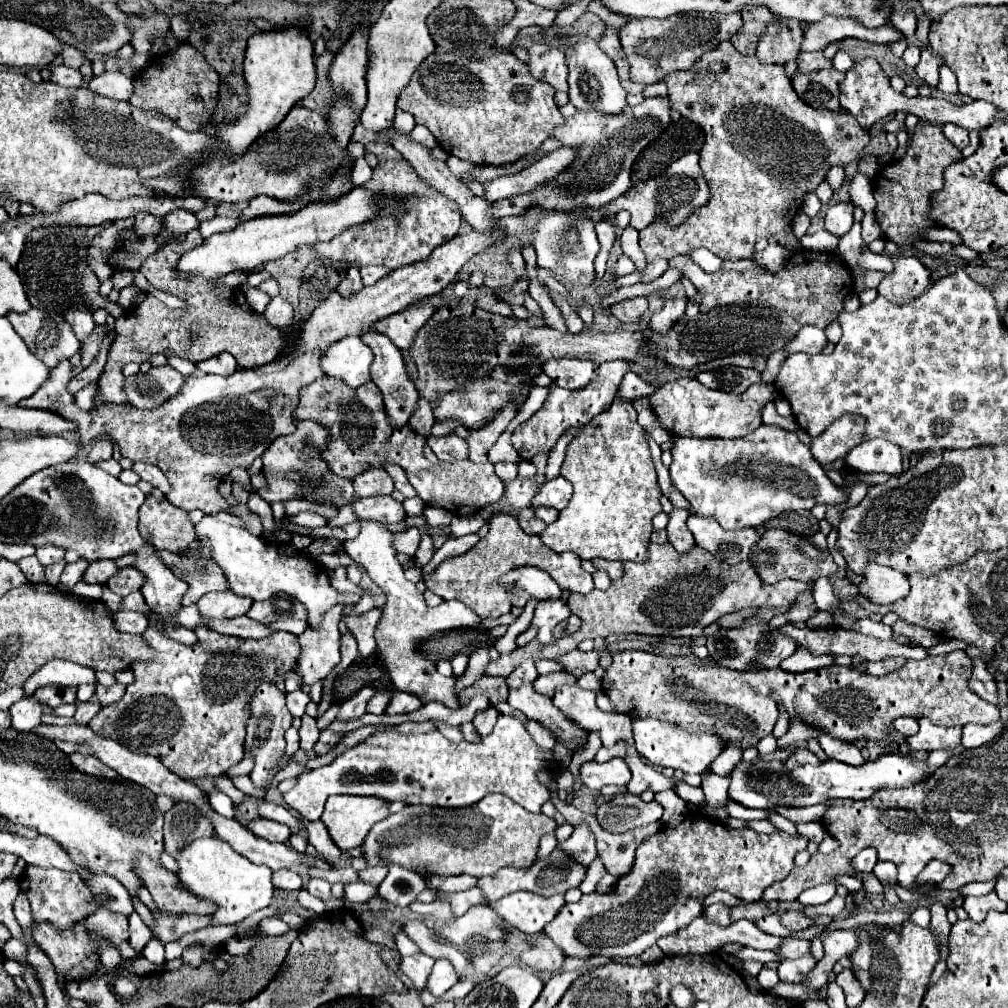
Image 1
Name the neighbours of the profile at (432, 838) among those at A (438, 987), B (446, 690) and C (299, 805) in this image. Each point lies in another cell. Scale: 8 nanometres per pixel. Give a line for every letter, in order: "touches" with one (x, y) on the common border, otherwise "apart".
A: apart
B: apart
C: touches (478, 802)

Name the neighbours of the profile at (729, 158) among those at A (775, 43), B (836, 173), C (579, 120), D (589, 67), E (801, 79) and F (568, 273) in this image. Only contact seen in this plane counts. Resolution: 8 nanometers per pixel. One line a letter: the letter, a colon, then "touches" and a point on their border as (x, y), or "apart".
A: touches (767, 63)
B: touches (832, 167)
C: touches (669, 102)
D: apart
E: touches (807, 103)
F: apart

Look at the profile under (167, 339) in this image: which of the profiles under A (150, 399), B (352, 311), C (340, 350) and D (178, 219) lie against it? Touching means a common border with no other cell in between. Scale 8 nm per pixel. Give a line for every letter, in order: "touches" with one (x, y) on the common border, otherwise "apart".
A: touches (124, 390)
B: touches (263, 364)
C: apart
D: touches (186, 234)

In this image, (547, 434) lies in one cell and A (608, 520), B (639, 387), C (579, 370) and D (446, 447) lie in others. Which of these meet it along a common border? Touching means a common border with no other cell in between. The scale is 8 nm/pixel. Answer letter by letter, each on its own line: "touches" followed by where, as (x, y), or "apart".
A: touches (601, 412)
B: touches (620, 383)
C: touches (577, 389)
D: apart

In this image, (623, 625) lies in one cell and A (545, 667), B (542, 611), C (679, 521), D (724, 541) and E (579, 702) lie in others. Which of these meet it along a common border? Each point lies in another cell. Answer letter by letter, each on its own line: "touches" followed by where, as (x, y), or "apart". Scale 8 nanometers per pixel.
A: touches (547, 658)
B: touches (544, 642)
C: touches (677, 551)
D: touches (719, 558)
E: apart

